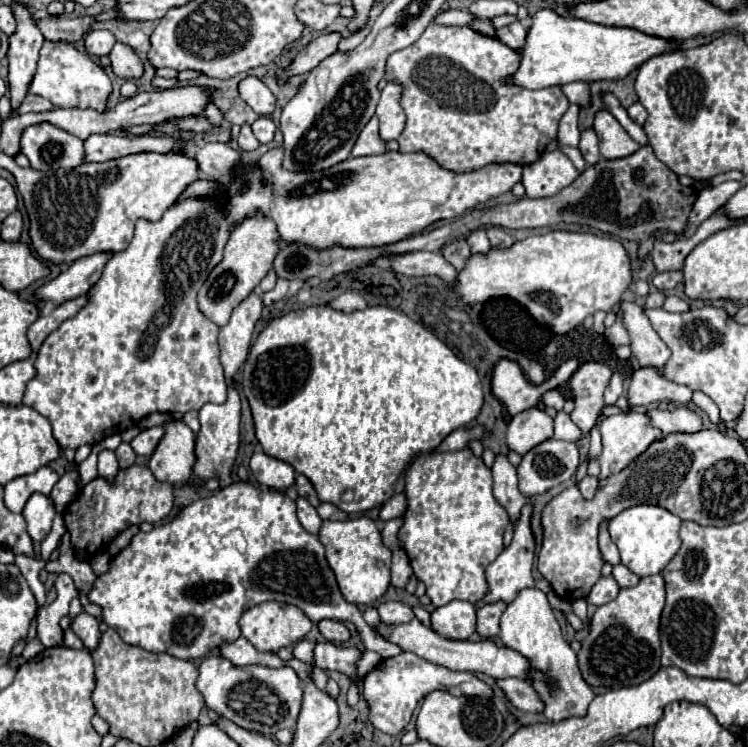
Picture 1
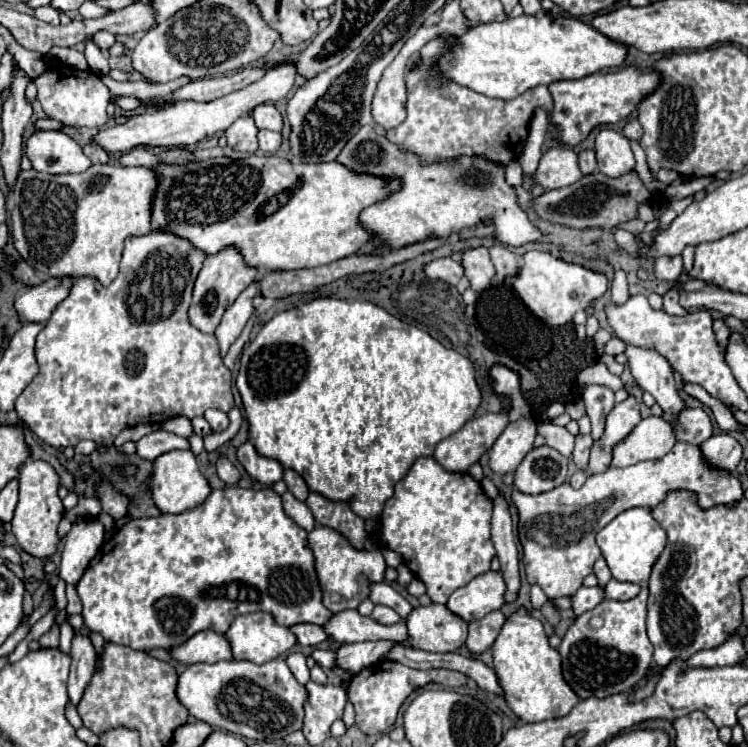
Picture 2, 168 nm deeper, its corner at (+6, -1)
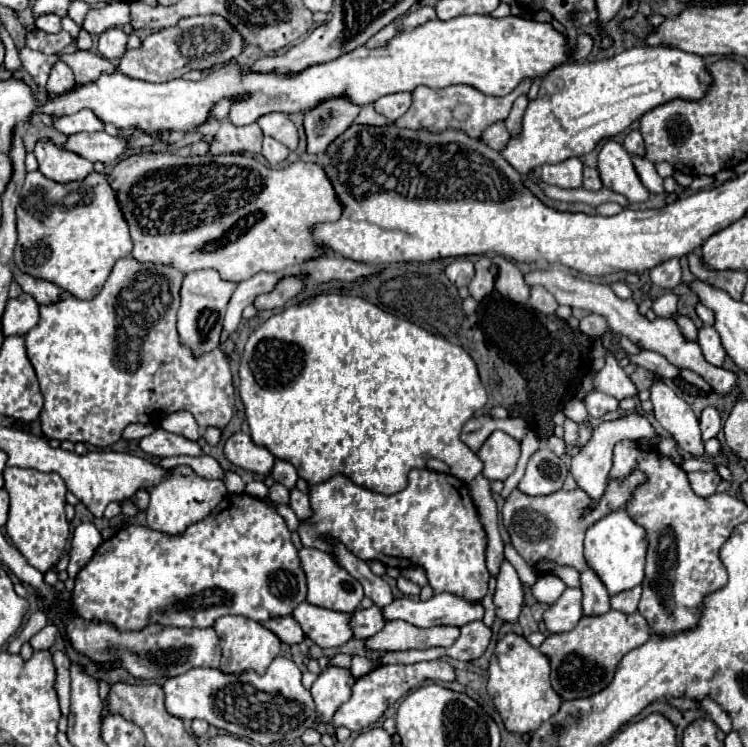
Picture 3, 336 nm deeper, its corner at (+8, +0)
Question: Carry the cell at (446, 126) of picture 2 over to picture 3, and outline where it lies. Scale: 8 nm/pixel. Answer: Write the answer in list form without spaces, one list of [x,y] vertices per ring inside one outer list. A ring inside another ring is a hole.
[[[523,80],[511,94],[501,96],[501,98],[493,98],[487,96],[471,86],[449,86],[449,88],[441,88],[441,90],[433,90],[433,88],[425,88],[419,86],[413,90],[413,104],[411,108],[393,124],[397,128],[409,128],[409,130],[427,130],[427,132],[445,132],[445,130],[459,130],[465,132],[469,138],[481,138],[481,134],[495,122],[505,120],[509,116],[509,110],[513,106],[513,102],[527,94],[531,88],[531,80]]]

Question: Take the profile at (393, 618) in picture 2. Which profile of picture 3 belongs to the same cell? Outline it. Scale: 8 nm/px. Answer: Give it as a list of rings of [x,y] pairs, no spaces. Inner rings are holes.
[[[371,606],[367,610],[357,610],[355,616],[353,616],[353,632],[355,632],[355,638],[359,640],[365,640],[369,636],[373,636],[375,632],[383,630],[385,626],[385,618],[383,618],[383,612],[379,606]]]

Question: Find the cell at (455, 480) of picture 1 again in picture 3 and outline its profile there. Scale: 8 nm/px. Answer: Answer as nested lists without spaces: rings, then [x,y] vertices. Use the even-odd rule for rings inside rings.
[[[415,468],[409,472],[407,488],[391,496],[361,488],[345,476],[333,476],[327,482],[309,486],[309,490],[311,490],[313,518],[309,520],[309,524],[299,526],[299,536],[303,546],[331,552],[331,546],[319,538],[321,534],[331,534],[337,540],[341,540],[361,560],[379,560],[385,566],[395,566],[399,570],[423,568],[429,586],[433,588],[435,594],[453,592],[459,596],[467,596],[471,600],[481,600],[487,594],[487,580],[489,580],[489,570],[485,564],[487,534],[481,524],[481,516],[471,500],[469,486],[463,480],[453,478],[451,474],[441,474],[427,468],[423,470]]]

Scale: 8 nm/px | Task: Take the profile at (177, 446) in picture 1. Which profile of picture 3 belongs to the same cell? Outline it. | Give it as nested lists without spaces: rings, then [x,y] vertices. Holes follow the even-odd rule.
[[[175,466],[155,488],[149,490],[149,494],[151,502],[147,508],[147,526],[167,534],[179,534],[189,524],[203,520],[203,516],[207,516],[207,512],[211,512],[211,508],[215,508],[215,504],[219,504],[219,500],[227,494],[227,488],[221,480],[199,478],[189,466]]]

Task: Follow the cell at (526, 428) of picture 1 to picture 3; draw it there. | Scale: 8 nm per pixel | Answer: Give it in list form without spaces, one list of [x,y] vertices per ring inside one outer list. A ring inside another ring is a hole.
[[[497,430],[479,450],[479,458],[483,460],[483,476],[487,480],[505,480],[515,472],[515,464],[521,454],[521,444],[513,436]]]

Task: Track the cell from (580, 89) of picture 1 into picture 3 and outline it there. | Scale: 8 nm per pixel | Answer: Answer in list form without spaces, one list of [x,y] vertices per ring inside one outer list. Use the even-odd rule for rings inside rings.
[[[665,46],[631,48],[599,62],[567,62],[543,76],[537,100],[529,102],[525,110],[523,134],[519,138],[511,138],[511,144],[507,144],[507,148],[501,154],[519,174],[527,174],[531,168],[539,168],[543,164],[557,164],[571,156],[587,154],[595,148],[595,144],[601,138],[613,138],[615,134],[631,126],[631,122],[635,122],[659,104],[665,104],[673,98],[701,98],[707,92],[709,84],[711,76],[701,56]]]

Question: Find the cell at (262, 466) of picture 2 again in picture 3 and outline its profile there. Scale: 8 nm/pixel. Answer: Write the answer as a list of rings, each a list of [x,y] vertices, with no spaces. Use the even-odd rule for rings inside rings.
[[[237,432],[225,442],[225,456],[235,466],[263,476],[267,476],[275,464],[275,456],[271,456],[267,448],[253,444],[251,436],[245,432]]]

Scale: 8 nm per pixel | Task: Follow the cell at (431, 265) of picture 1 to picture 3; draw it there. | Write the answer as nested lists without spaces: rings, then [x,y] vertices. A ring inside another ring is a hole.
[[[457,258],[455,262],[451,262],[451,264],[445,268],[445,274],[447,274],[447,278],[449,278],[455,286],[467,286],[467,284],[471,282],[471,276],[475,274],[473,262],[467,260],[467,258]]]

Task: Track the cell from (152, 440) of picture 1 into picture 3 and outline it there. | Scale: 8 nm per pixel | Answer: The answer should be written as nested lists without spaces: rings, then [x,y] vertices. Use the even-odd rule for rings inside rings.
[[[157,428],[153,434],[145,436],[139,442],[139,446],[145,454],[151,454],[151,456],[157,456],[157,458],[181,456],[181,454],[187,454],[187,456],[199,456],[201,454],[201,448],[199,448],[197,442],[187,440],[179,434],[163,432],[161,428]]]

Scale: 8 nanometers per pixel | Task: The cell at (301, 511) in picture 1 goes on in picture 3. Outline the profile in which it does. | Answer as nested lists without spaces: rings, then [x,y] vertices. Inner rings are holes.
[[[273,484],[269,488],[269,500],[275,504],[289,504],[289,490],[283,484]]]

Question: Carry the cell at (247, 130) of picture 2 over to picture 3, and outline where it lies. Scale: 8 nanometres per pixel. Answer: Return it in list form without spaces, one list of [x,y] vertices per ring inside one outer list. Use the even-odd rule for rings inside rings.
[[[229,120],[221,122],[219,132],[215,134],[215,140],[211,142],[209,152],[211,154],[231,154],[231,152],[261,152],[261,138],[263,132],[257,126],[257,122],[247,126],[235,126]]]

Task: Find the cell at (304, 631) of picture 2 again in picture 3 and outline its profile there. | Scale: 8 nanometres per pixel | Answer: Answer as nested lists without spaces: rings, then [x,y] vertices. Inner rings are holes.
[[[277,616],[275,620],[263,622],[263,626],[275,632],[279,640],[285,644],[301,644],[305,640],[305,632],[301,630],[299,622],[293,616]]]

